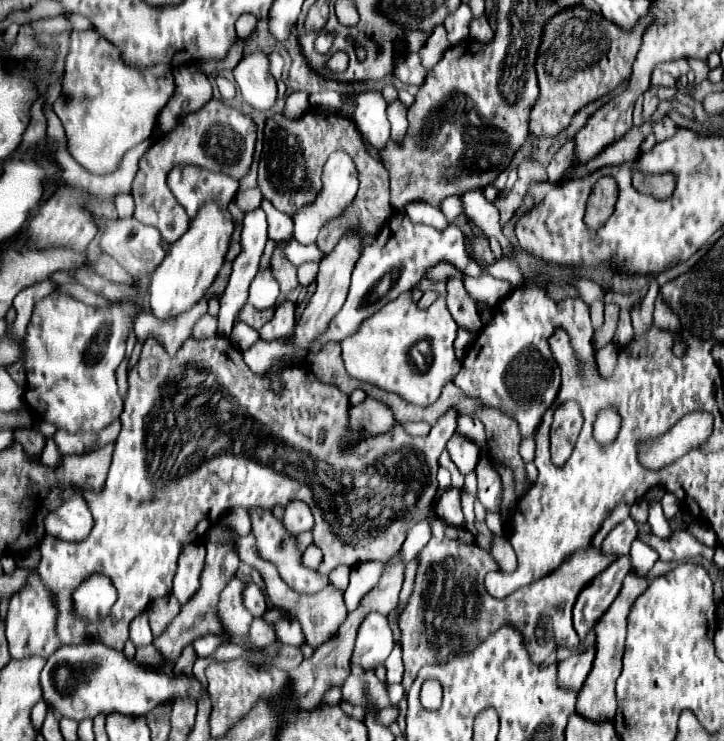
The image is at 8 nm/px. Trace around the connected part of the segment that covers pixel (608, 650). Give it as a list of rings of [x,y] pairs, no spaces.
[[[629,572],[625,576],[623,588],[619,592],[619,596],[615,598],[615,602],[609,606],[607,614],[599,618],[597,626],[595,626],[595,636],[597,636],[597,656],[593,662],[593,670],[587,676],[581,692],[579,692],[579,702],[577,702],[577,714],[585,714],[585,718],[593,718],[593,722],[601,722],[605,718],[613,720],[615,718],[615,680],[621,674],[621,658],[623,658],[623,644],[625,644],[625,632],[627,632],[627,616],[629,610],[633,606],[633,602],[637,600],[637,596],[641,596],[647,590],[647,580],[635,576],[633,572]]]

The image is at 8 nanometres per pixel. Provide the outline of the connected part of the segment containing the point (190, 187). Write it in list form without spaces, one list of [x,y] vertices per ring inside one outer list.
[[[197,166],[173,168],[167,184],[175,198],[185,206],[189,218],[195,218],[203,204],[227,208],[239,186],[239,182],[227,174],[215,174]]]

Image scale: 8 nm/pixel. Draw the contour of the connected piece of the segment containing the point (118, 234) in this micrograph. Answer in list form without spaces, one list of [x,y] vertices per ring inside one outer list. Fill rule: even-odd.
[[[125,218],[125,220],[103,220],[103,236],[101,236],[101,248],[113,256],[119,266],[131,274],[133,278],[141,278],[141,276],[151,276],[153,270],[163,262],[165,258],[165,248],[163,248],[163,240],[157,228],[153,226],[145,226],[141,222],[137,222],[135,218]]]

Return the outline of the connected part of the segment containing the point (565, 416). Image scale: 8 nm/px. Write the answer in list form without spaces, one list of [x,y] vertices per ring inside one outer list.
[[[567,400],[561,406],[557,406],[549,432],[549,452],[555,466],[563,466],[569,460],[573,444],[581,432],[581,426],[583,414],[577,402]]]

